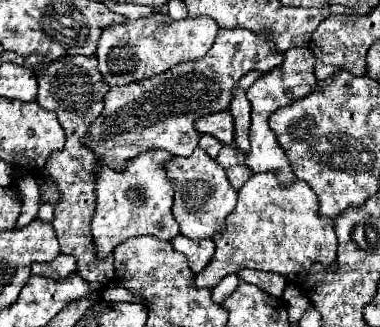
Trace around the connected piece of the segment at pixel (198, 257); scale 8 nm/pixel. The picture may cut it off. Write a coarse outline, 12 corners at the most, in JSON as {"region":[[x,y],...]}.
{"region":[[184,235],[170,243],[186,255],[194,273],[214,255],[212,239],[192,241]]}

